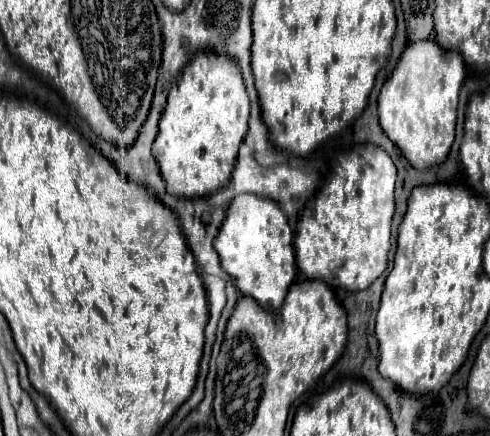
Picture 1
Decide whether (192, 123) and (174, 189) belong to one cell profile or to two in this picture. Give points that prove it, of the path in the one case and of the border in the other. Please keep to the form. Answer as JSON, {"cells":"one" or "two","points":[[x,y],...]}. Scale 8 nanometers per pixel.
{"cells":"one","points":[[171,139]]}

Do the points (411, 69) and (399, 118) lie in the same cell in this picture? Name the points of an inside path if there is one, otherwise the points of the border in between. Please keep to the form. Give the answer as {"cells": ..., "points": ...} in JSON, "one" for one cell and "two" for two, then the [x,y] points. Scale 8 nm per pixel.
{"cells":"one","points":[[402,108]]}

